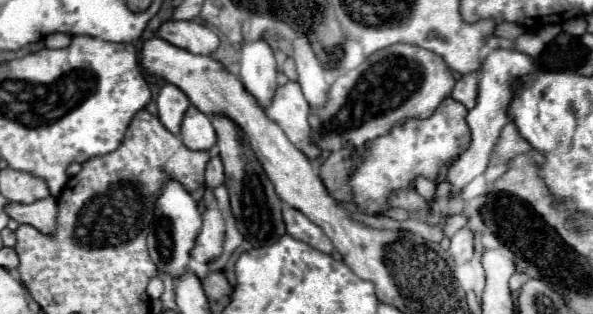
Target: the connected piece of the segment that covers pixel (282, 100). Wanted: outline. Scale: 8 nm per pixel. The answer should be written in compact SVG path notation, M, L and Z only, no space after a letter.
M288 81L284 87L278 87L272 105L266 109L266 115L282 127L286 137L310 159L318 159L322 149L312 141L312 129L308 123L310 105L304 99L300 85Z

